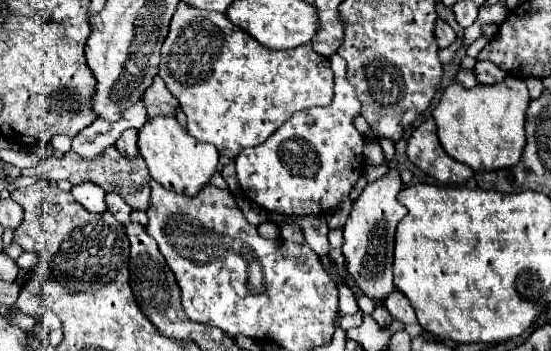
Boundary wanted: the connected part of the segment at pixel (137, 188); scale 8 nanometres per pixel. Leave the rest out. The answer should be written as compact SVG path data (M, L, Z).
M109 146L105 150L105 154L97 160L83 160L79 158L75 152L67 152L61 160L55 160L55 158L49 158L45 160L39 168L35 170L23 170L23 174L37 174L41 178L47 178L47 180L69 180L71 184L83 184L83 182L93 182L97 186L101 186L105 192L115 192L119 194L133 210L147 210L149 208L149 170L145 166L145 160L141 154L137 154L135 158L125 158L125 156L119 156L117 148L115 146Z

